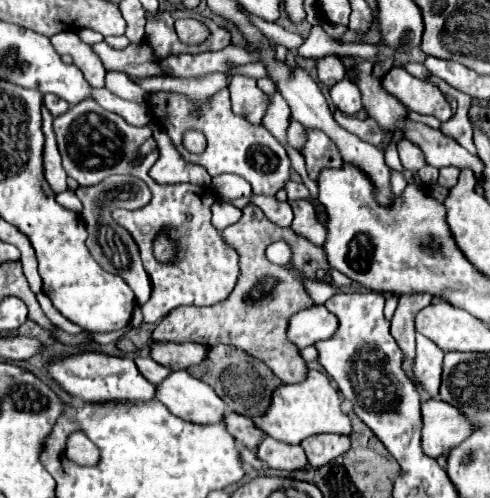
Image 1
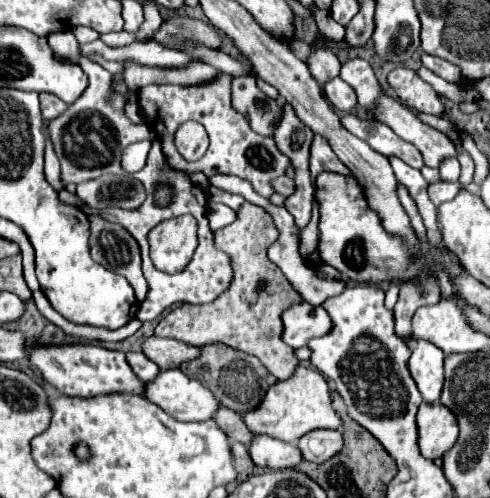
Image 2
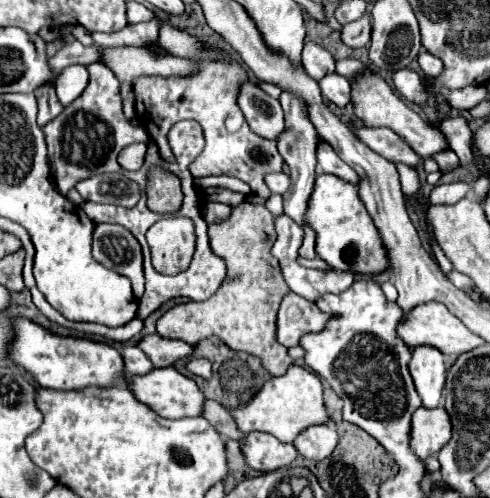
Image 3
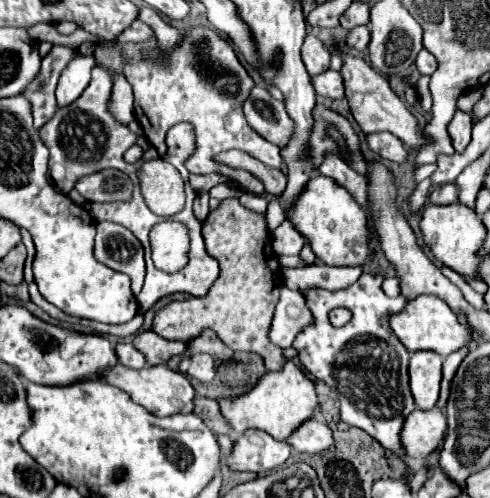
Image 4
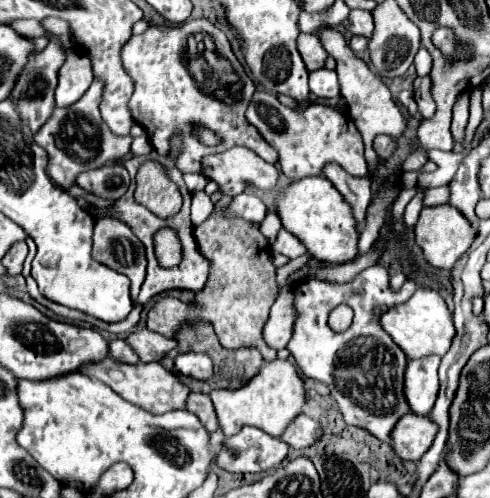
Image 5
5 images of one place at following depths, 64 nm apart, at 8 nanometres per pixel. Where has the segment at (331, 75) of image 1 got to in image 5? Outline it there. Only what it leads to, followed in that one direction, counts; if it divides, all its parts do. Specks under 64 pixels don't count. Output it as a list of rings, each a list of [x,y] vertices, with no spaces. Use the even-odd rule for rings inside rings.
[[[300,34],[298,36],[298,52],[300,52],[300,56],[310,72],[316,68],[322,68],[324,60],[328,58],[328,54],[322,48],[316,34]]]

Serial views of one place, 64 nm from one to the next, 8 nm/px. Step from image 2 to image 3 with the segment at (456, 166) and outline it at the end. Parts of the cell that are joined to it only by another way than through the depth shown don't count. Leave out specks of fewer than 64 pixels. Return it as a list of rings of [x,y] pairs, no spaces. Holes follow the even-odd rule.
[[[448,148],[448,150],[444,150],[444,152],[440,152],[440,154],[434,154],[432,156],[434,160],[436,160],[436,164],[440,166],[440,170],[442,172],[448,172],[452,166],[456,166],[458,164],[458,156]]]

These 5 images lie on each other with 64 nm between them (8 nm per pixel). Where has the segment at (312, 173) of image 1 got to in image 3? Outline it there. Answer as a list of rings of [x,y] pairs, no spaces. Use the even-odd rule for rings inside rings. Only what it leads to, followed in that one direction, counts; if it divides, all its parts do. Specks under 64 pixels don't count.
[[[320,144],[316,154],[318,154],[318,164],[316,164],[318,174],[334,174],[354,186],[360,184],[360,176],[348,164],[344,164],[344,160],[340,160],[340,156],[332,150],[330,144]]]

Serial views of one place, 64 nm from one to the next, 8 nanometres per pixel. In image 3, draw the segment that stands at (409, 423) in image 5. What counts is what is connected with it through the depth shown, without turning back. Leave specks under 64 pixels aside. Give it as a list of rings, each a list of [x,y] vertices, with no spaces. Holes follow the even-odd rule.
[[[418,408],[412,414],[412,432],[410,432],[410,448],[412,452],[424,460],[438,452],[452,436],[452,426],[448,420],[448,412],[438,408]]]

